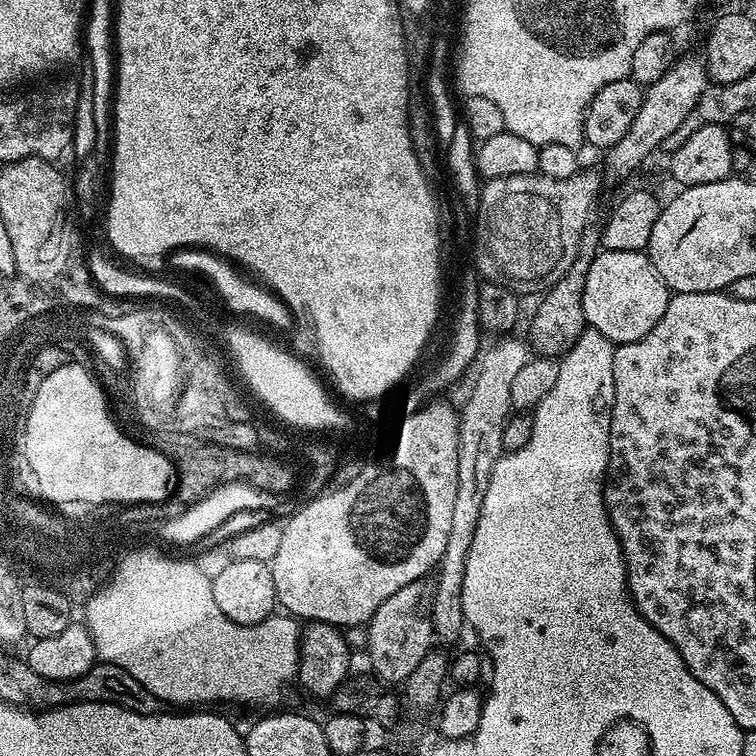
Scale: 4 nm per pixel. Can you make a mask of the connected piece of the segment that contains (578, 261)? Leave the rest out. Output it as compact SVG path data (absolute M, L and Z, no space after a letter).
M589 226L585 228L582 238L576 244L576 257L570 270L560 280L557 280L547 292L539 297L540 305L532 316L530 328L530 348L533 353L553 358L563 357L580 340L584 333L584 311L582 310L582 290L584 276L590 270L590 262L601 251L600 228Z

